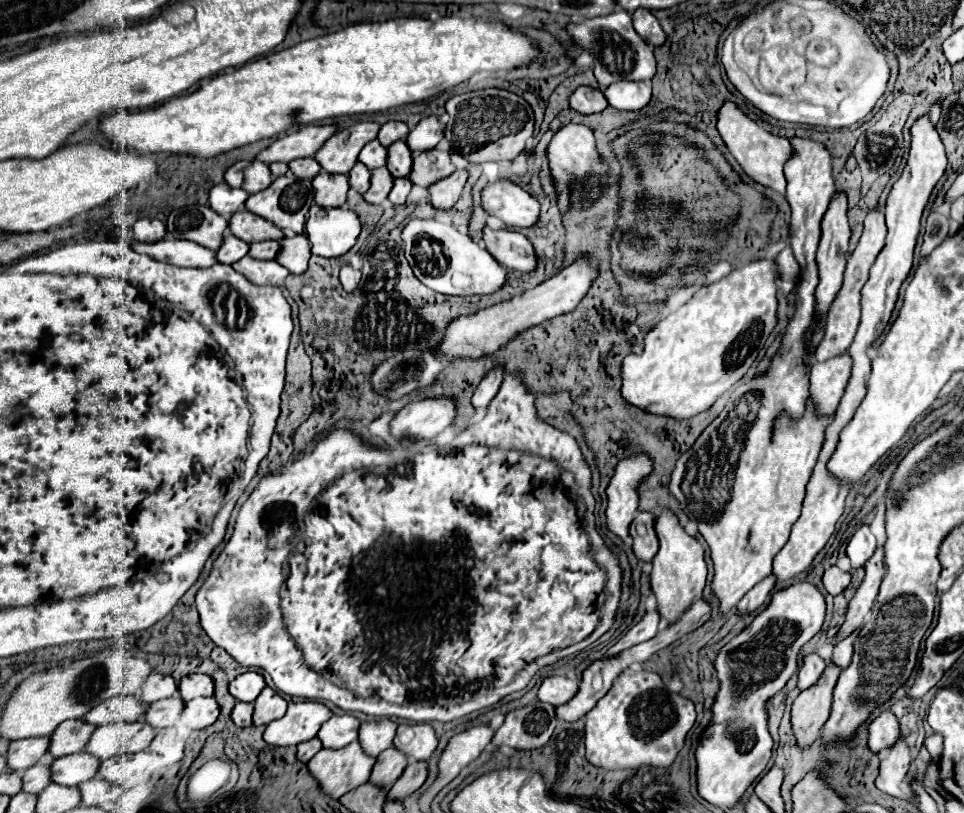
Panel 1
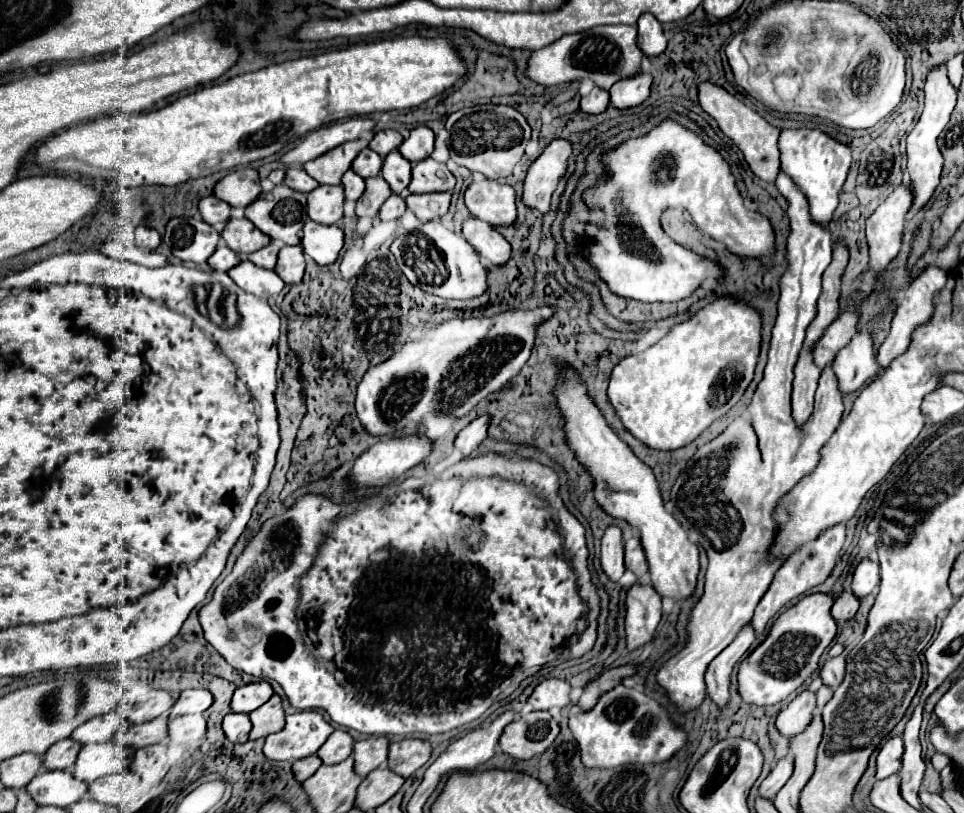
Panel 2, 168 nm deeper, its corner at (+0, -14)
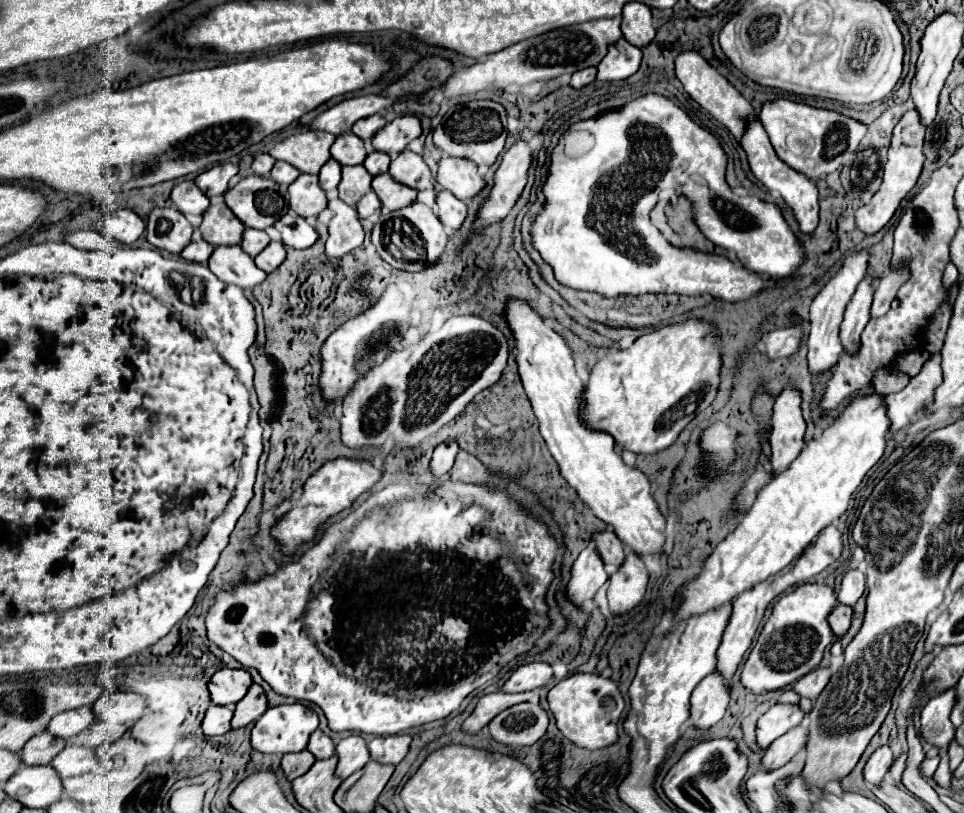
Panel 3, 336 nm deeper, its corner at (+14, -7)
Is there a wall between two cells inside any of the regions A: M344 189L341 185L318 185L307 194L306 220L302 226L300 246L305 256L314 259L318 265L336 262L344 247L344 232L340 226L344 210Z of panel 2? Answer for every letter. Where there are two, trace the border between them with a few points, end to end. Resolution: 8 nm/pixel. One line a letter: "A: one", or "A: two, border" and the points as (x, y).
A: two, border (306, 218), (309, 217), (321, 224), (339, 224)

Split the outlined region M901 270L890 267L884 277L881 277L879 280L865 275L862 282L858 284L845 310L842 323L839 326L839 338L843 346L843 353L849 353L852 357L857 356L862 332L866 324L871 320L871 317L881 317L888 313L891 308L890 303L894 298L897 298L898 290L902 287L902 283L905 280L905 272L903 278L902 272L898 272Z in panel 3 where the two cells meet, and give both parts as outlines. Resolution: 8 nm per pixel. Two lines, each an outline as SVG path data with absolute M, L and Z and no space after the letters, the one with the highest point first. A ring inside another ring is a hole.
M890 267L884 277L876 280L871 307L871 317L884 316L890 310L890 303L894 298L897 298L898 290L902 287L902 283L904 283L905 280L905 272L903 278L902 272L898 272L901 270L902 269Z
M865 275L854 291L839 326L839 338L843 346L843 353L849 353L852 357L858 355L862 332L871 320L875 285L876 280Z

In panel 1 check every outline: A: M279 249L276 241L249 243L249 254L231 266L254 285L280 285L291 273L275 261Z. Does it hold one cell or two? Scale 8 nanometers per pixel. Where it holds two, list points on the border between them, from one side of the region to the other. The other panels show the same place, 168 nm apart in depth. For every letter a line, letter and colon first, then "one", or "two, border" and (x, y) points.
A: two, border (249, 253), (254, 258), (274, 260)

